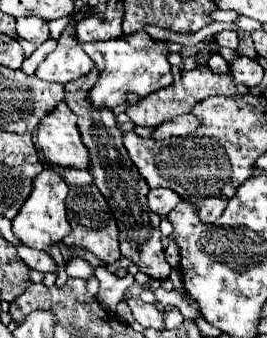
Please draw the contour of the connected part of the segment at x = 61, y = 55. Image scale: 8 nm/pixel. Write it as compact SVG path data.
M56 47L38 65L36 77L42 81L68 83L86 75L94 67L94 61L84 53L82 47Z

